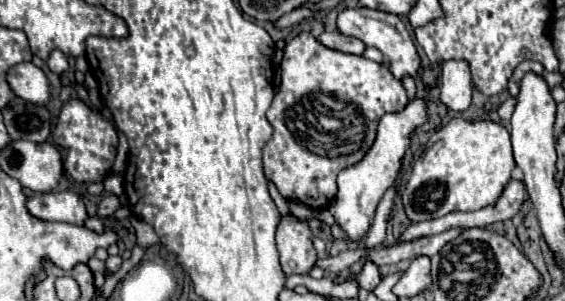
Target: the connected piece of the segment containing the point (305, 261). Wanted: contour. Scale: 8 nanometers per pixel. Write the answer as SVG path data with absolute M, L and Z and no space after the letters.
M281 216L277 226L277 248L285 274L309 274L317 260L313 232L305 220L295 216Z

